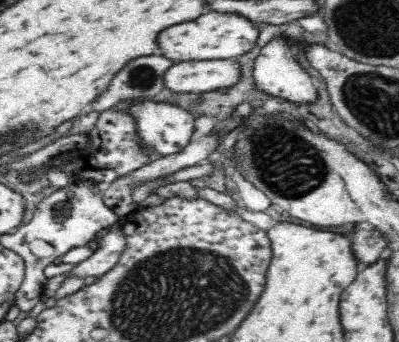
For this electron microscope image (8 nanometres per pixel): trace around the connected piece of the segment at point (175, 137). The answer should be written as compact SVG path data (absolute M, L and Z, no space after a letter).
M149 99L149 101L131 101L129 111L137 117L139 121L139 137L145 145L155 149L157 157L169 157L179 151L183 151L195 133L195 117L185 111L183 107L169 105L165 99Z

